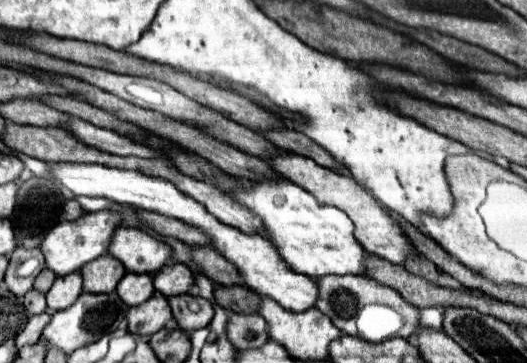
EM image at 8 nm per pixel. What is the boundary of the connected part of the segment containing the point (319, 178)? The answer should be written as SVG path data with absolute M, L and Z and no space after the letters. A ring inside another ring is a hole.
M282 153L282 155L278 155L274 159L266 159L266 161L274 167L274 171L278 175L286 177L288 181L294 181L296 185L302 185L302 189L306 189L320 205L334 205L334 207L342 209L354 221L356 241L368 253L374 253L390 263L398 263L398 265L402 265L408 255L416 255L410 241L404 239L398 223L384 211L384 207L374 197L370 197L370 193L366 193L366 189L360 189L360 185L354 185L354 179L350 175L342 175L328 167L320 167L310 157L296 155L296 153Z

